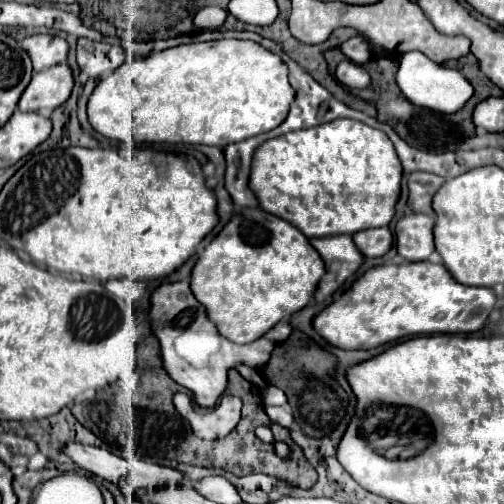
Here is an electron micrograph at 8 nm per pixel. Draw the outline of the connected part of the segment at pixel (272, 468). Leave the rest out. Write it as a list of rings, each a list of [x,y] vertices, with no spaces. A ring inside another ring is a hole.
[[[231,370],[231,374],[229,374],[229,386],[227,386],[227,394],[233,394],[233,396],[239,396],[239,398],[241,398],[241,402],[243,402],[243,410],[241,410],[241,412],[243,412],[243,416],[241,416],[241,420],[239,420],[239,424],[235,426],[235,430],[233,430],[231,434],[227,434],[227,436],[225,436],[225,438],[221,438],[221,440],[213,440],[213,442],[205,442],[205,444],[207,444],[207,446],[205,446],[205,456],[203,456],[201,460],[199,460],[199,464],[201,464],[201,466],[207,466],[207,468],[213,468],[213,466],[215,466],[215,468],[221,468],[221,470],[227,470],[227,472],[231,472],[231,474],[235,474],[235,476],[247,476],[247,474],[255,474],[255,472],[261,472],[261,474],[267,474],[267,476],[273,476],[273,478],[277,478],[277,480],[283,480],[283,482],[287,482],[287,484],[291,484],[291,486],[295,486],[295,488],[303,488],[303,490],[309,490],[309,488],[313,488],[313,486],[315,486],[315,482],[317,482],[317,474],[315,474],[315,470],[313,470],[313,466],[311,466],[311,464],[309,464],[309,462],[305,460],[305,456],[303,456],[303,452],[301,452],[301,448],[299,448],[299,446],[297,446],[297,444],[295,444],[295,442],[291,440],[291,436],[289,436],[289,430],[285,430],[285,428],[283,428],[281,424],[277,424],[277,422],[273,422],[273,420],[271,420],[271,418],[269,418],[269,416],[265,414],[265,410],[263,410],[263,400],[261,400],[261,392],[259,392],[259,388],[257,388],[255,384],[251,384],[249,380],[245,380],[245,378],[243,378],[243,376],[239,374],[239,372],[235,372],[235,370]],[[259,424],[261,424],[261,426],[269,426],[269,428],[271,428],[271,432],[273,432],[273,440],[275,440],[275,442],[285,442],[285,444],[289,446],[289,450],[291,450],[291,454],[289,454],[287,458],[279,458],[279,456],[275,454],[275,442],[273,442],[273,444],[263,444],[263,442],[261,442],[261,440],[259,440],[259,438],[255,436],[255,428],[257,428]]]

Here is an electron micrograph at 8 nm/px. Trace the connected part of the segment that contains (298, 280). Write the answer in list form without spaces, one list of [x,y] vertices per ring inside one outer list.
[[[255,208],[237,214],[205,248],[193,268],[191,290],[227,340],[249,344],[265,336],[281,318],[305,308],[323,274],[325,264],[301,230]]]

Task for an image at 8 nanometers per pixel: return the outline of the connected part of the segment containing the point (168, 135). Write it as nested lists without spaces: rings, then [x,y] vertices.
[[[211,40],[211,42],[201,42],[201,44],[185,44],[185,46],[175,46],[175,48],[167,48],[163,52],[157,52],[153,56],[147,56],[143,60],[127,60],[123,66],[119,66],[113,74],[109,74],[107,78],[103,78],[97,88],[93,90],[91,98],[89,98],[89,106],[87,106],[87,116],[91,126],[113,140],[121,140],[121,142],[187,142],[187,144],[207,144],[207,146],[221,146],[225,148],[227,144],[235,144],[241,142],[245,138],[263,134],[273,130],[275,126],[283,124],[289,108],[295,100],[295,90],[289,82],[289,68],[287,64],[273,54],[271,50],[251,42],[251,40]]]

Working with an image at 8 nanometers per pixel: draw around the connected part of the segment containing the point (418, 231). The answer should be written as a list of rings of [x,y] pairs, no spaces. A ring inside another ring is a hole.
[[[407,214],[397,222],[397,252],[409,262],[427,260],[435,250],[433,242],[433,218],[425,214]]]

